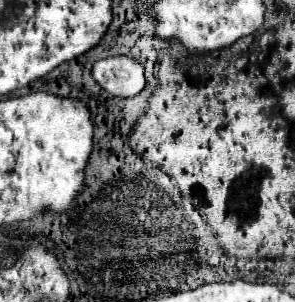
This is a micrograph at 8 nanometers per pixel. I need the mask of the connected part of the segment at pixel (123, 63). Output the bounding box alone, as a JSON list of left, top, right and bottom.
[92,56,144,98]

